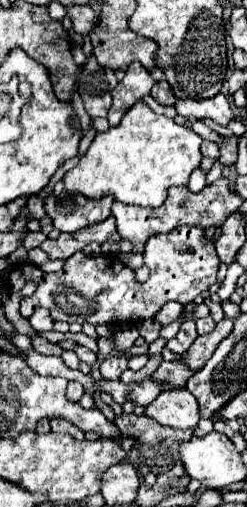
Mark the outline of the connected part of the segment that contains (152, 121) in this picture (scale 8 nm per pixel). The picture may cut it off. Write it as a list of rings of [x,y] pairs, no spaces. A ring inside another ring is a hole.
[[[136,102],[118,126],[98,132],[88,152],[62,178],[66,192],[98,200],[112,194],[124,204],[162,206],[168,188],[186,186],[190,172],[200,166],[202,138],[166,116],[154,114],[146,102]]]

